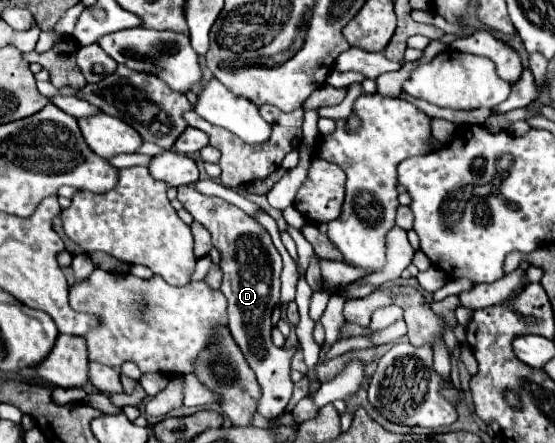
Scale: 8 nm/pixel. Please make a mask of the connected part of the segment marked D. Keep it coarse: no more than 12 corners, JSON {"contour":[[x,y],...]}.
{"contour":[[177,191],[221,253],[229,329],[261,385],[269,421],[291,399],[299,341],[271,341],[283,267],[239,207]]}

